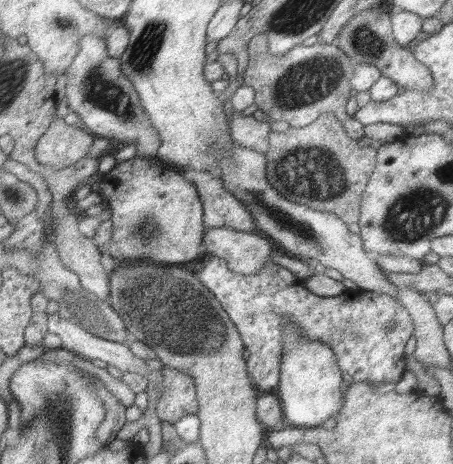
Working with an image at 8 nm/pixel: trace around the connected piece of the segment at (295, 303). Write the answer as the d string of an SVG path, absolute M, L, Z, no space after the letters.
M211 255L201 265L201 271L195 273L197 279L201 281L203 287L207 287L215 299L221 303L225 313L231 317L235 323L241 341L245 343L245 351L249 353L247 357L247 373L253 379L255 389L273 389L279 385L279 373L281 373L281 359L283 359L283 331L285 329L297 329L299 337L307 343L319 343L327 345L339 363L339 371L343 377L343 385L349 387L357 381L373 381L373 383L399 383L403 373L405 373L405 345L409 337L415 331L413 319L409 317L409 311L399 305L397 299L385 293L377 291L345 291L339 297L319 297L313 295L309 289L305 289L303 281L287 271L281 265L267 265L257 271L257 275L237 275L227 267L227 261L223 257Z

